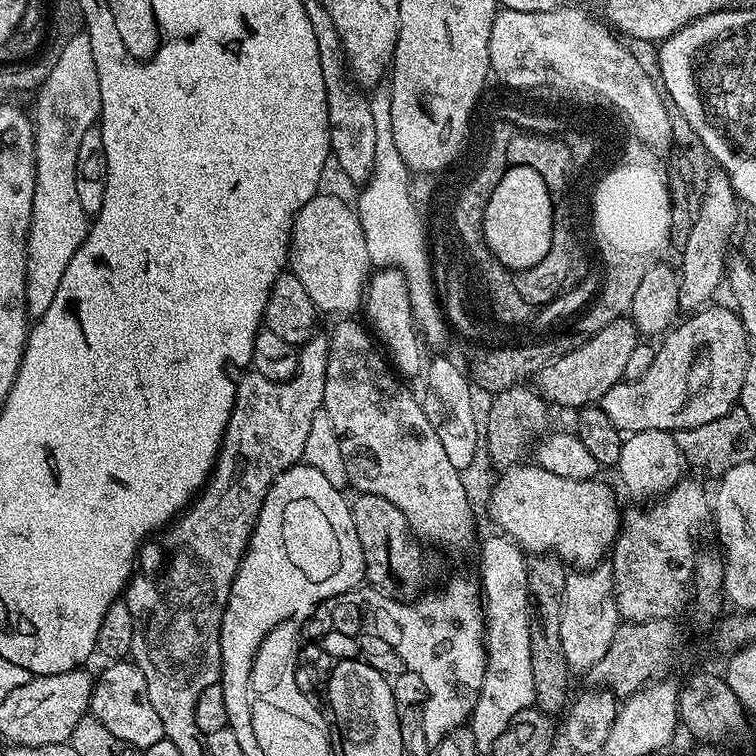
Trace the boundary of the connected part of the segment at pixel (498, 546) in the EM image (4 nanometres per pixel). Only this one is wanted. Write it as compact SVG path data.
M495 534L496 536L488 536L480 544L480 576L478 575L478 583L482 593L482 603L484 605L484 649L488 657L486 658L486 674L482 678L482 690L478 702L474 706L470 717L470 729L472 728L472 740L478 747L484 750L491 749L493 742L498 738L498 734L502 734L502 730L506 730L506 726L510 726L510 722L514 718L514 714L518 714L522 710L533 707L537 703L535 694L535 682L533 675L533 667L530 660L530 618L527 590L527 562L525 553L514 543L508 536L503 534Z

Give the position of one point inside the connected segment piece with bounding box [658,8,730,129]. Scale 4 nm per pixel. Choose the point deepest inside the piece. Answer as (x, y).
(676, 52)

